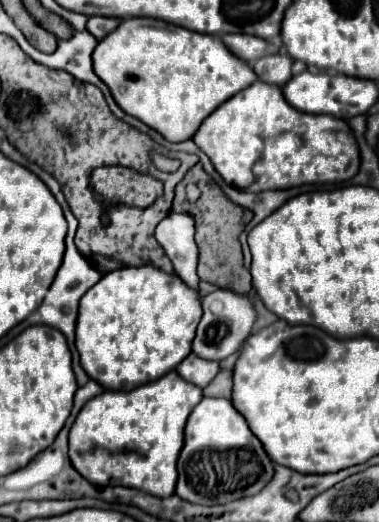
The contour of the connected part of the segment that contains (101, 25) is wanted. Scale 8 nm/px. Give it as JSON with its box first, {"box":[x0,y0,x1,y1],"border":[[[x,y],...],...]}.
{"box":[87,16,121,40],"border":[[[91,16],[89,18],[89,22],[87,22],[87,30],[95,36],[95,38],[99,38],[99,40],[103,40],[111,30],[115,30],[117,26],[121,24],[121,20],[119,18],[107,18],[107,16]]]}

